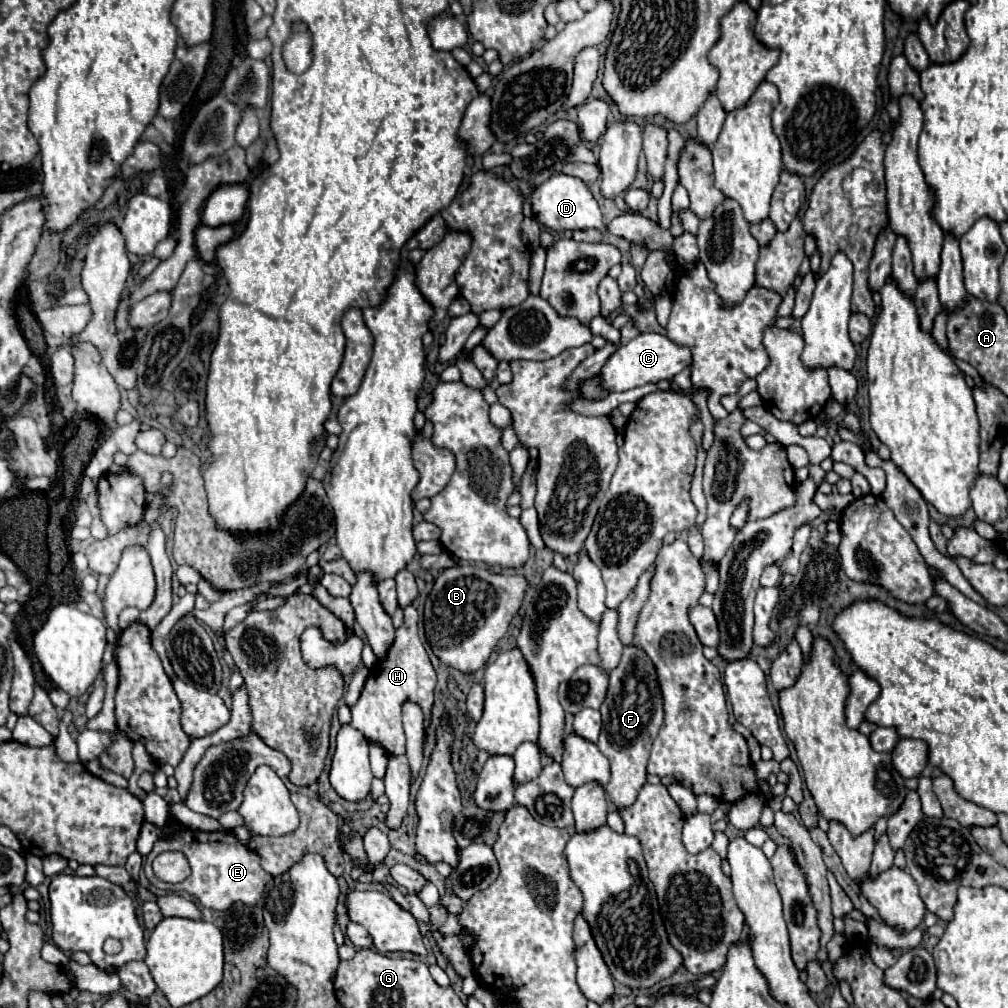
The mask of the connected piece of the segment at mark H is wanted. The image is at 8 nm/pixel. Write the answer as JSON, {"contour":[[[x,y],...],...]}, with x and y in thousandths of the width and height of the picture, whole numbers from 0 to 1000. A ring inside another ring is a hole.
{"contour":[[[410,601],[402,603],[402,617],[392,625],[392,637],[384,651],[374,655],[366,667],[356,694],[348,700],[348,720],[354,722],[364,734],[376,736],[386,748],[402,748],[402,728],[398,720],[398,698],[402,694],[414,696],[422,712],[428,708],[430,683],[434,679],[428,655],[416,635],[416,609]]]}

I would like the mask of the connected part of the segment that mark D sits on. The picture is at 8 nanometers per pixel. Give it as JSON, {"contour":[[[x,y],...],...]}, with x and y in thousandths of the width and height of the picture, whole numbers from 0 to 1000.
{"contour":[[[549,173],[527,192],[527,204],[531,218],[547,228],[578,228],[578,226],[596,226],[598,214],[596,206],[576,177],[564,173]]]}

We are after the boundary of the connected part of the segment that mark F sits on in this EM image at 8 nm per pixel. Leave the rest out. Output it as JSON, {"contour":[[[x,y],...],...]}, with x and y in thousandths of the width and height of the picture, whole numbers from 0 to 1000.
{"contour":[[[632,639],[620,641],[616,659],[604,667],[604,685],[596,698],[596,710],[598,722],[592,740],[606,756],[606,772],[600,784],[612,802],[620,802],[630,796],[632,786],[642,776],[646,738],[658,718],[658,694],[656,681],[652,679],[652,665],[648,663],[648,655],[644,655]]]}

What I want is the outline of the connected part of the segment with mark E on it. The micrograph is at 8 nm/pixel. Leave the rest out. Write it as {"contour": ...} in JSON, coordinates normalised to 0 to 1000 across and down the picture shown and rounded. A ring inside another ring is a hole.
{"contour":[[[180,823],[172,833],[156,833],[152,845],[144,851],[142,863],[146,873],[160,883],[184,883],[191,889],[197,891],[197,895],[205,901],[211,903],[225,903],[231,895],[241,895],[247,899],[253,899],[255,893],[259,891],[259,885],[263,883],[265,873],[269,871],[259,859],[257,859],[257,849],[249,845],[247,841],[239,839],[231,827],[227,825],[195,825],[195,823]],[[166,843],[178,843],[186,849],[188,859],[189,859],[189,869],[178,877],[166,877],[166,875],[156,875],[150,855],[154,849]]]}

